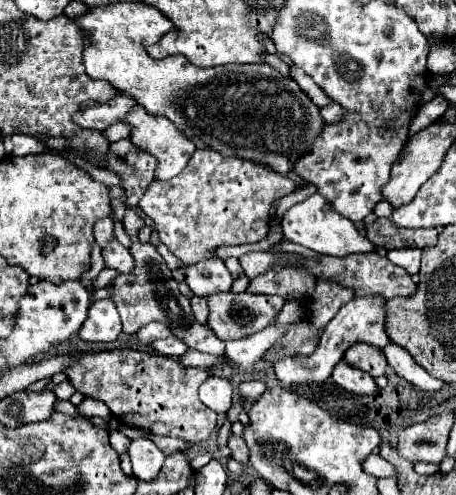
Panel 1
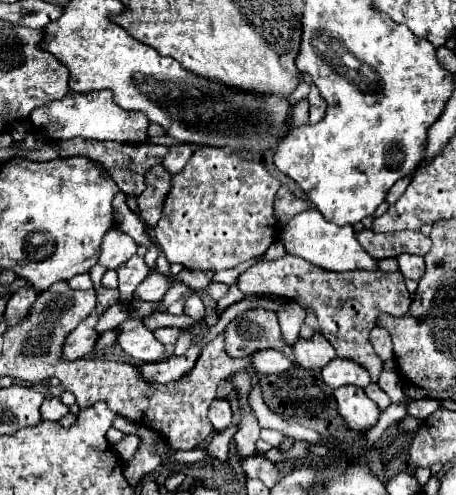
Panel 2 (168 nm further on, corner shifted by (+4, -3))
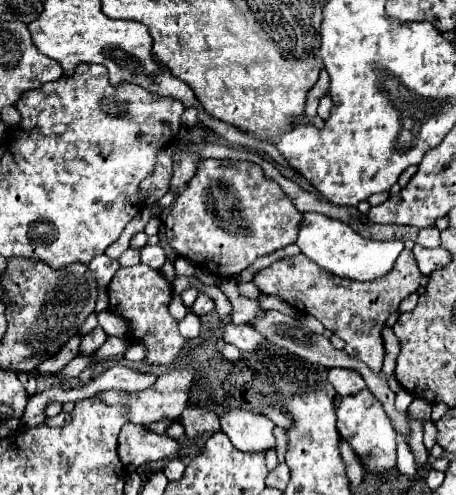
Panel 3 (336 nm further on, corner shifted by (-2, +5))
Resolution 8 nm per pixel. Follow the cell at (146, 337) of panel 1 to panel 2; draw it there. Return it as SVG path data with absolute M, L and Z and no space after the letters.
M156 328L154 336L164 346L174 346L176 340L178 340L178 336L180 336L180 330L178 328Z

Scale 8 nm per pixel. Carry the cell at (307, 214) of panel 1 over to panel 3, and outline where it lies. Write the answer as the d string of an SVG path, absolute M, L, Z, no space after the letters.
M304 212L296 246L300 248L300 252L304 256L314 260L320 268L324 268L336 276L360 280L360 282L378 280L384 274L388 274L404 248L404 244L398 240L392 240L392 242L366 240L360 234L356 234L348 224L328 218L324 214L318 214L318 212Z

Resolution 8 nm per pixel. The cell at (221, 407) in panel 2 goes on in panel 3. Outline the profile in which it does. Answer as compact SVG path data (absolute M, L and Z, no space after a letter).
M242 408L226 410L220 416L222 432L228 434L232 444L236 444L238 450L244 452L264 452L268 448L274 448L274 422L262 414L254 414Z

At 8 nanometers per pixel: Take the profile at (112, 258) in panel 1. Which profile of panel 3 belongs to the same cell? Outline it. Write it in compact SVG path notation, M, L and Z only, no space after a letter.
M146 246L142 248L142 256L140 256L140 262L148 264L150 268L160 268L166 260L166 252L160 248L160 246Z

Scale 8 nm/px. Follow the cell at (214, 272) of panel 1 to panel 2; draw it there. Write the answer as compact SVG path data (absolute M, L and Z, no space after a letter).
M210 284L210 286L206 286L204 290L200 290L200 292L196 292L200 298L204 298L204 294L208 294L208 296L212 296L214 300L218 300L218 298L222 298L224 294L228 292L228 286L226 284Z

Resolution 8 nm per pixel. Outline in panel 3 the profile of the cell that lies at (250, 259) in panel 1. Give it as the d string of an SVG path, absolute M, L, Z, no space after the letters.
M404 250L398 256L392 272L388 272L388 276L382 276L380 280L372 280L364 284L332 276L330 272L322 270L318 264L308 260L304 254L272 262L268 268L262 268L252 278L252 282L266 294L282 296L282 300L286 300L298 312L316 316L324 324L324 328L332 330L332 334L340 336L346 342L344 352L364 362L368 368L372 368L372 372L382 374L384 322L390 314L398 310L400 302L406 296L416 292L416 288L420 286L420 278L422 278L422 272L418 270L412 252Z

